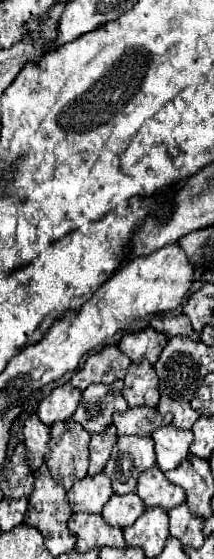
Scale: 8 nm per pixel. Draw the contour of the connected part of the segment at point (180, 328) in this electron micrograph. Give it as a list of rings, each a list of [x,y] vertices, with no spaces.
[[[176,315],[176,317],[154,317],[150,321],[150,325],[160,331],[162,335],[170,337],[190,337],[190,339],[198,339],[198,335],[192,329],[190,319],[186,319],[186,315]]]

